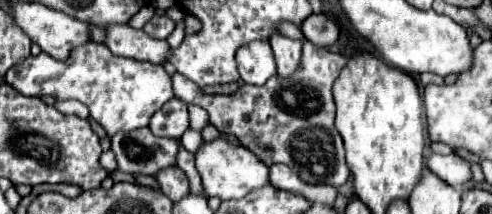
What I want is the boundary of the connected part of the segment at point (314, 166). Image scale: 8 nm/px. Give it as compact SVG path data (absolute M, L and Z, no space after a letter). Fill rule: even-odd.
M306 41L302 51L302 67L290 79L280 79L276 75L262 87L242 85L232 97L206 95L180 73L172 75L172 87L176 99L206 109L210 123L218 131L236 135L240 143L258 155L268 167L284 163L298 169L298 175L306 183L340 187L348 181L350 171L344 161L342 137L334 127L336 107L332 85L348 61L350 57L342 53L322 49Z

